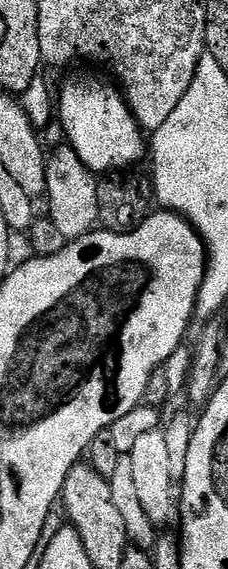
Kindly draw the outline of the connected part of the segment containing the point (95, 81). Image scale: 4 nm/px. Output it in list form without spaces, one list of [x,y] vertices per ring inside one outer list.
[[[74,75],[56,91],[56,119],[62,122],[65,142],[88,170],[95,173],[130,169],[126,167],[148,155],[148,139],[142,126],[134,120],[121,90],[110,83],[105,83],[98,75]]]

